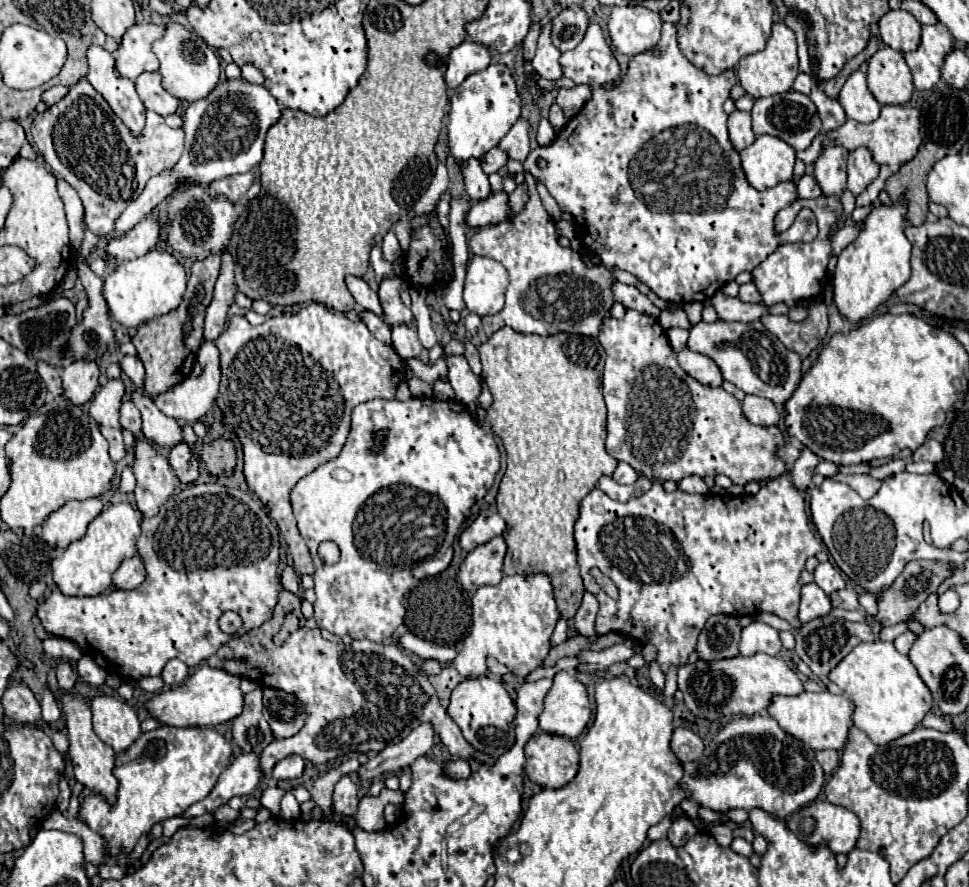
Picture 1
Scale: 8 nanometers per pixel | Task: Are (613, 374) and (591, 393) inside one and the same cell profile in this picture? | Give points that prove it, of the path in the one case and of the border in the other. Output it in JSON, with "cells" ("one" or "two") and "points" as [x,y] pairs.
{"cells":"two","points":[[598,338],[606,352],[606,362],[601,378],[604,401],[607,407],[605,448],[618,461]]}

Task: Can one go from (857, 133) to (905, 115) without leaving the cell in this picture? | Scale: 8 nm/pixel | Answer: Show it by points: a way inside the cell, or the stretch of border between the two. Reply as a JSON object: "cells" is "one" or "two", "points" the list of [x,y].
{"cells":"one","points":[[892,120],[899,113]]}

